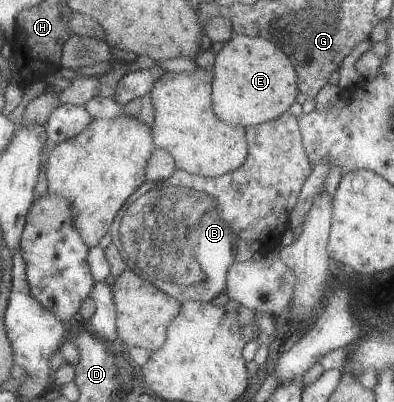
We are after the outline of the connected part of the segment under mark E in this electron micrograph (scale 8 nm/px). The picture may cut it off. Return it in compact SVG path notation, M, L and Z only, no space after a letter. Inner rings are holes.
M235 34L215 55L214 110L228 124L246 127L270 122L298 101L298 71L290 56L264 37Z

